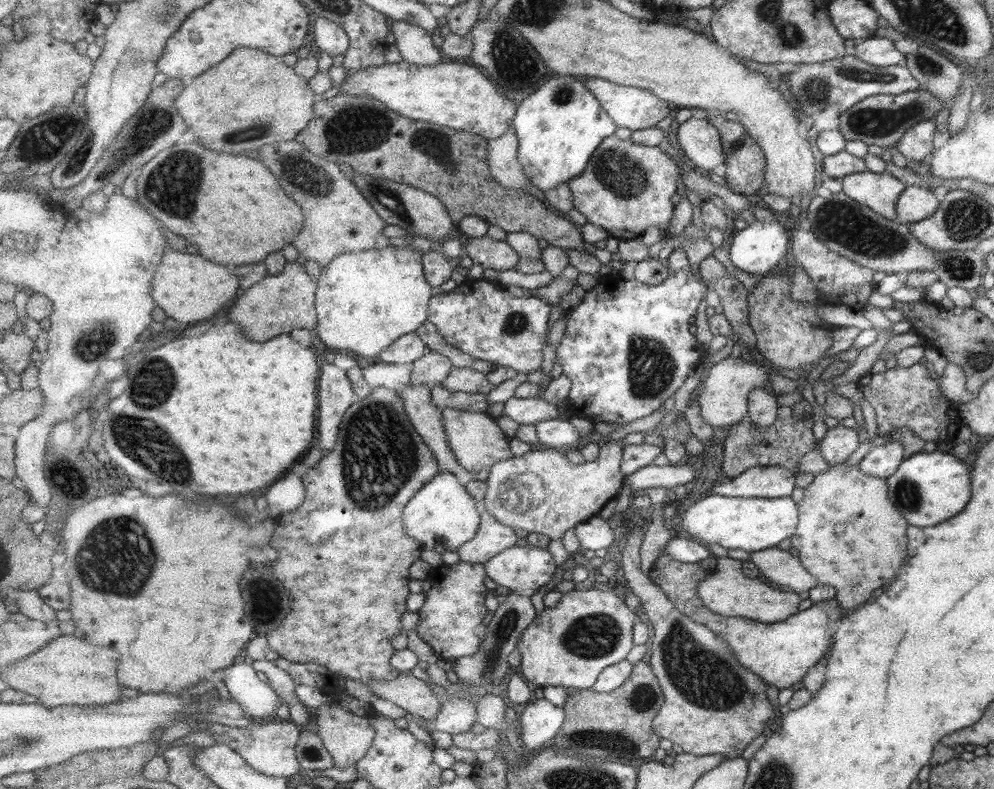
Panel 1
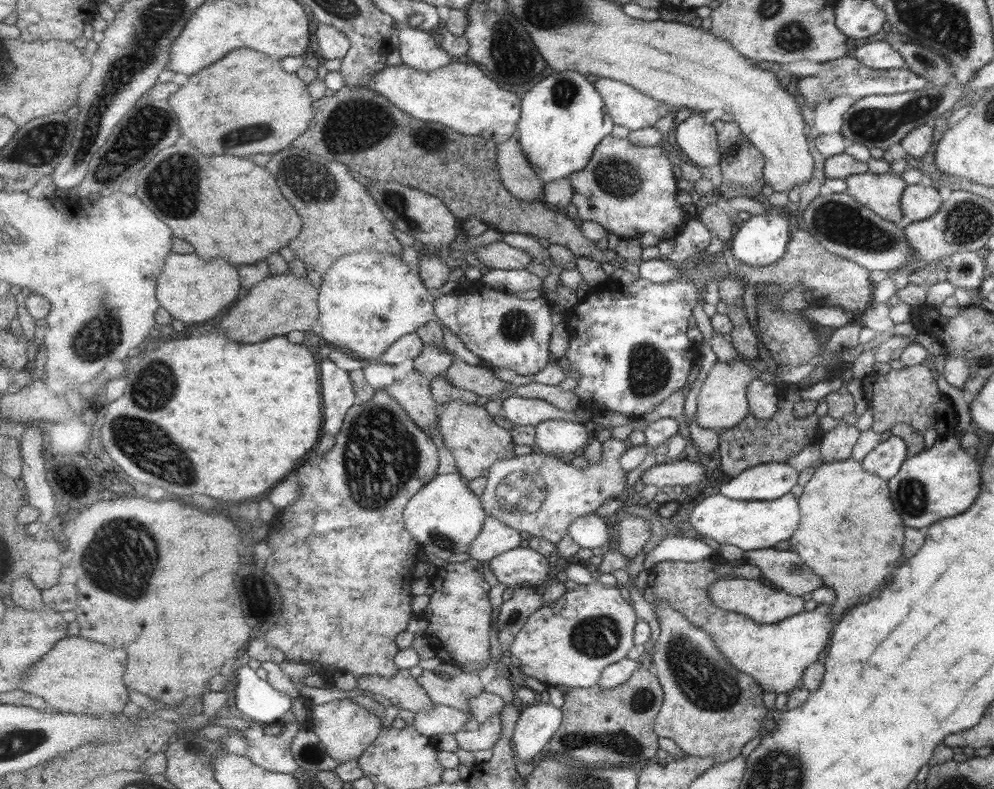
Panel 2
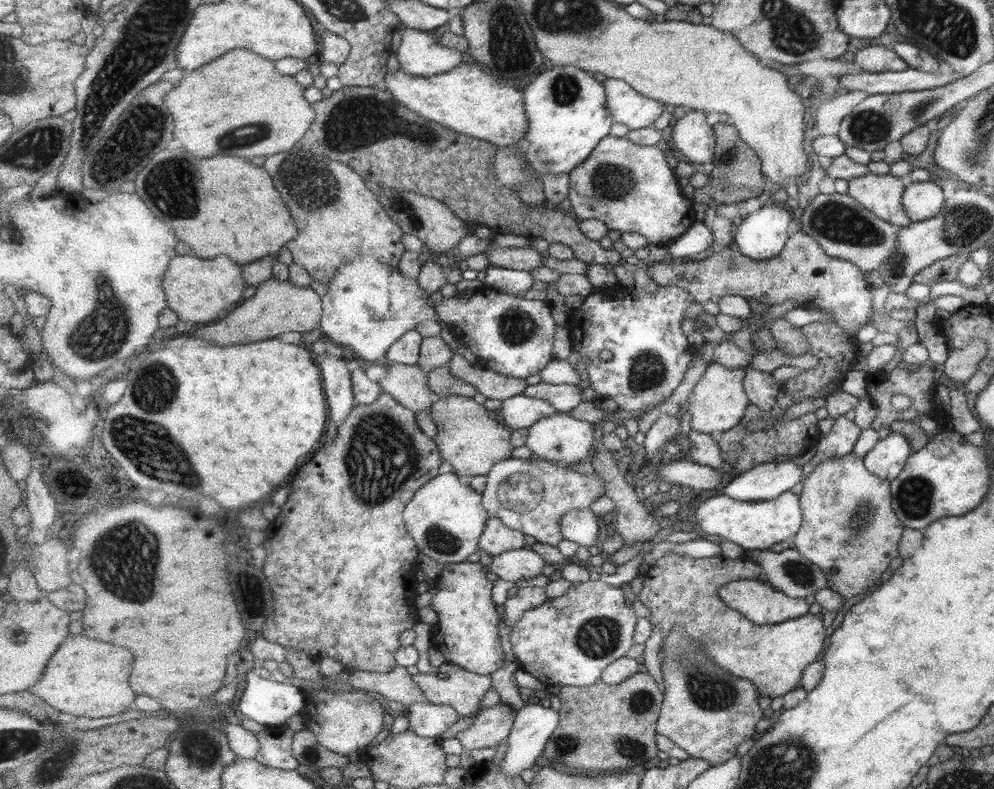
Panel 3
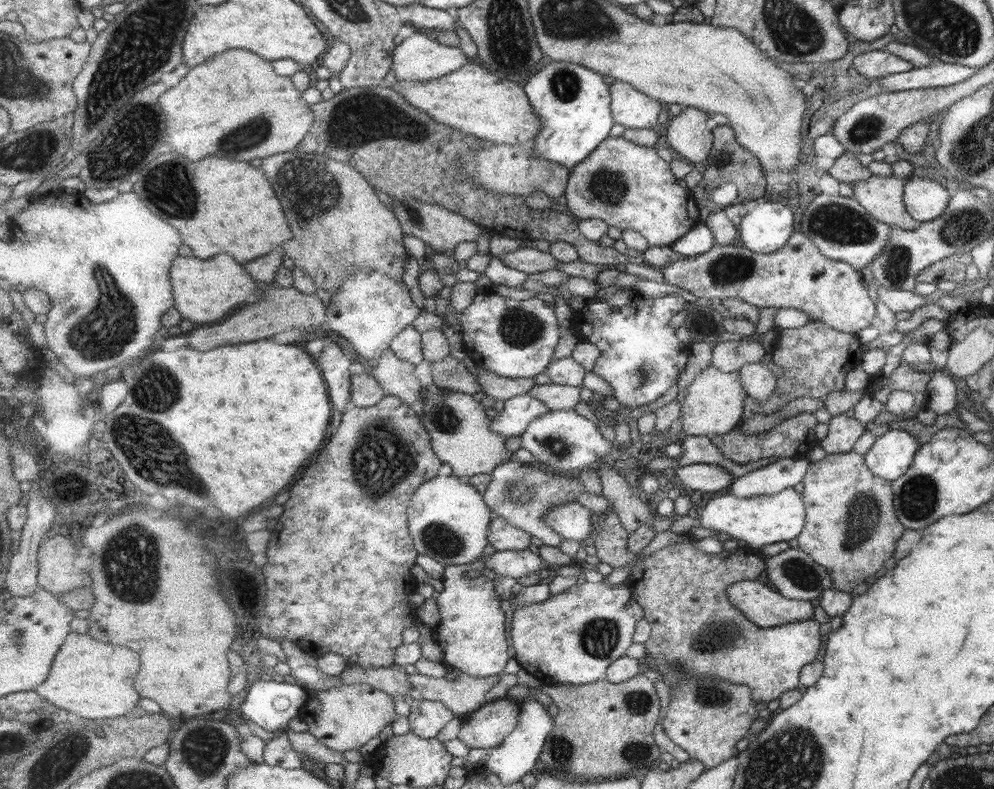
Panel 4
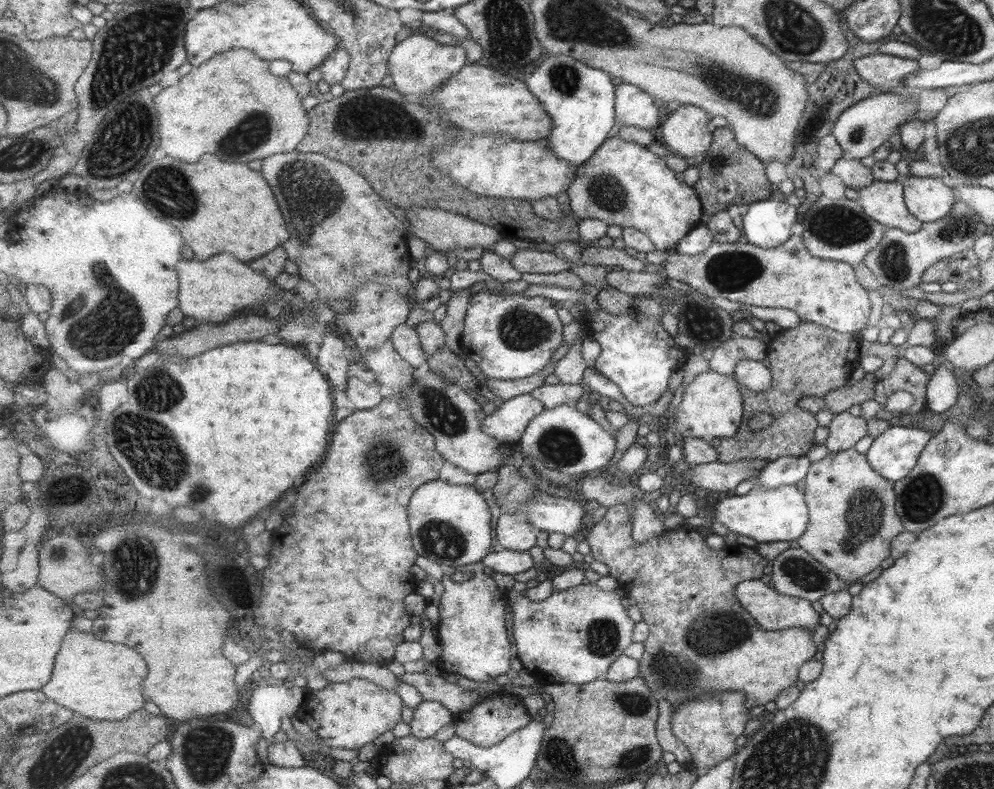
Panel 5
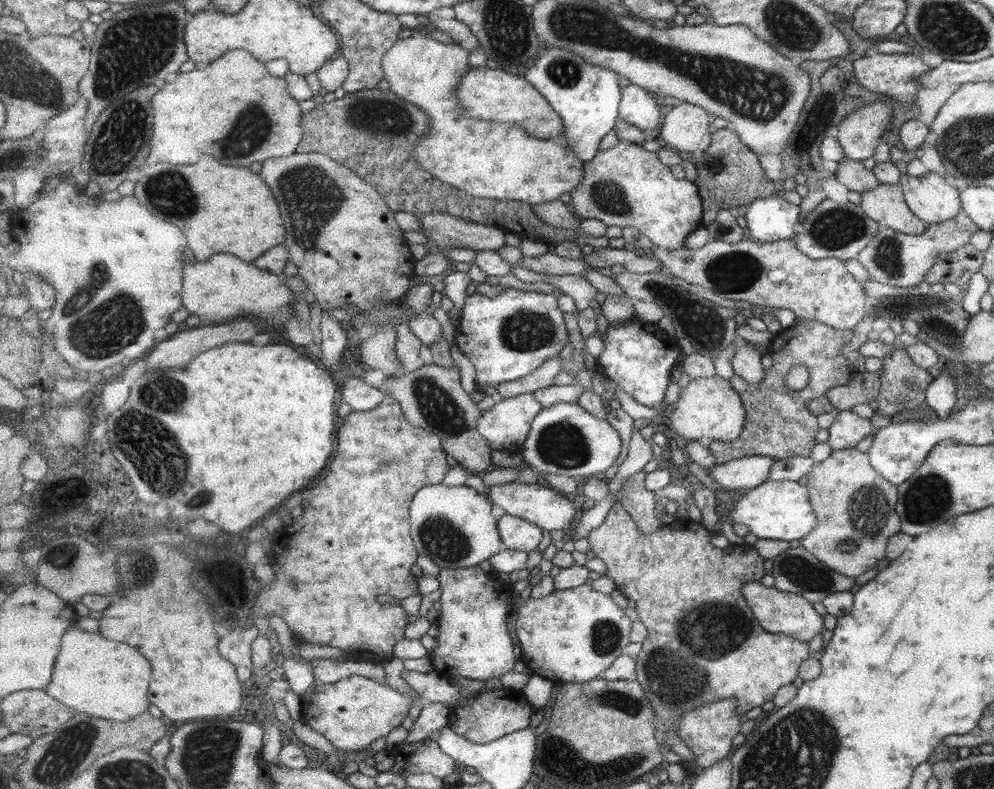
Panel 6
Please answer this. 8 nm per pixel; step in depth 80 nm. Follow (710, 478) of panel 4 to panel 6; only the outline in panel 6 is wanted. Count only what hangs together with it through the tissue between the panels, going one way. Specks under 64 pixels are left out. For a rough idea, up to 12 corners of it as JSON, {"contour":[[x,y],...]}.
{"contour":[[746,456],[707,472],[723,490],[750,490],[773,461]]}

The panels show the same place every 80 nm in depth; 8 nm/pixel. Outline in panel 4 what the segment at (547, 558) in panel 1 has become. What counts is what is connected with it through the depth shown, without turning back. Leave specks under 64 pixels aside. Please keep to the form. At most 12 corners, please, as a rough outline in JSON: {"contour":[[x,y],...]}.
{"contour":[[529,549],[495,551],[484,557],[501,576],[540,572],[543,558]]}

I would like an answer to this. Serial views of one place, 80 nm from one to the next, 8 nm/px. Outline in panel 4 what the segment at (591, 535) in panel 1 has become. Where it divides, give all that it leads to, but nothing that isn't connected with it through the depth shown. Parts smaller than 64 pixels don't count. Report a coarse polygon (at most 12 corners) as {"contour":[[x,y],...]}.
{"contour":[[573,500],[546,521],[563,538],[583,542],[594,513]]}

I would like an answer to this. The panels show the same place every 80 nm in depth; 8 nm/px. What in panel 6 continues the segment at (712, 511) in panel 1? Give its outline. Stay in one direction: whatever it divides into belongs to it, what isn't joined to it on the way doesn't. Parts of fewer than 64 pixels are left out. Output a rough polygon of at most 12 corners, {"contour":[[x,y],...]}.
{"contour":[[792,480],[750,488],[728,516],[759,540],[802,539],[815,524]]}

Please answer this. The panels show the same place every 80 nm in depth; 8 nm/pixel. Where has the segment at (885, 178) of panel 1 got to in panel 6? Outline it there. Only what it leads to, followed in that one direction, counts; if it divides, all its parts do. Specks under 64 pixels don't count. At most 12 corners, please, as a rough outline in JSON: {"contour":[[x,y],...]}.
{"contour":[[896,184],[861,192],[860,207],[880,227],[918,235],[918,220]]}

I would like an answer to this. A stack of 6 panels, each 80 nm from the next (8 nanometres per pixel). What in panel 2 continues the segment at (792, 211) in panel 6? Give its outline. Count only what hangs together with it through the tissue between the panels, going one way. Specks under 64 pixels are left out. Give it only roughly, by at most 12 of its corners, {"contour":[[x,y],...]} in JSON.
{"contour":[[772,210],[732,238],[734,258],[767,267],[786,252],[787,224]]}

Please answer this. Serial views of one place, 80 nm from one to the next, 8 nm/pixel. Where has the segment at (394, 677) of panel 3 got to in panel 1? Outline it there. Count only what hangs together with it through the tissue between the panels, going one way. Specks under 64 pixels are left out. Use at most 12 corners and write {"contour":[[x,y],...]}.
{"contour":[[401,673],[367,688],[411,716],[433,722],[441,700],[429,683]]}

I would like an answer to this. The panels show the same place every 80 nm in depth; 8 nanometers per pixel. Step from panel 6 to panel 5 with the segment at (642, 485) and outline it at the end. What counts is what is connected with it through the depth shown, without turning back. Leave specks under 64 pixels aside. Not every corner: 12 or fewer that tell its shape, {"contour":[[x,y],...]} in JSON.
{"contour":[[643,499],[631,500],[634,539],[655,540],[667,531]]}

